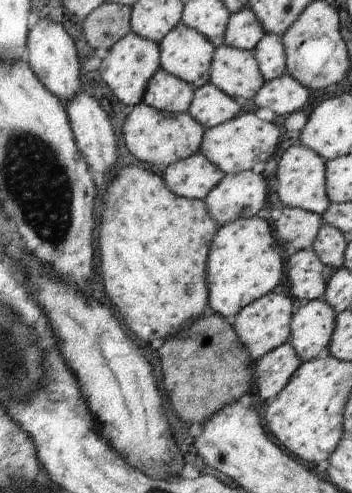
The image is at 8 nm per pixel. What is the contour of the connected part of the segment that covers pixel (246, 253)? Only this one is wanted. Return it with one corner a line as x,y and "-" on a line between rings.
253,216
223,224
211,240
209,257
206,263
207,287
209,289
209,305
219,315
231,321
247,304
271,293
279,285
284,274
284,261
281,247
273,237
273,228
263,218

